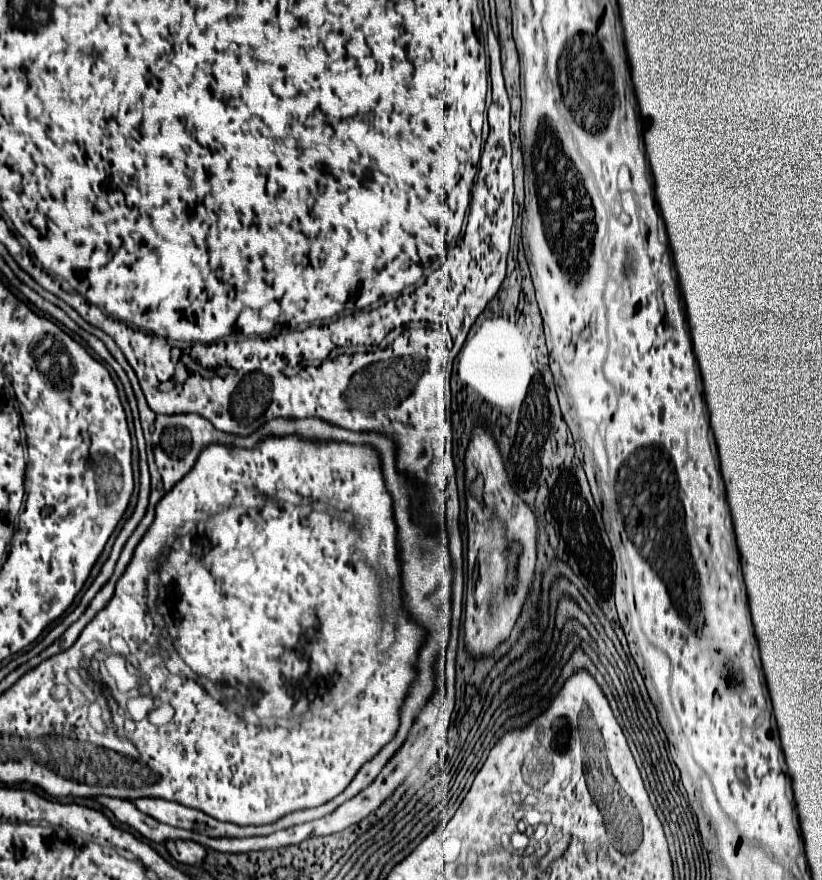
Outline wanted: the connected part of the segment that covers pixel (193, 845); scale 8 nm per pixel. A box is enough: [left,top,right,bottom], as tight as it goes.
[165,840,205,864]

